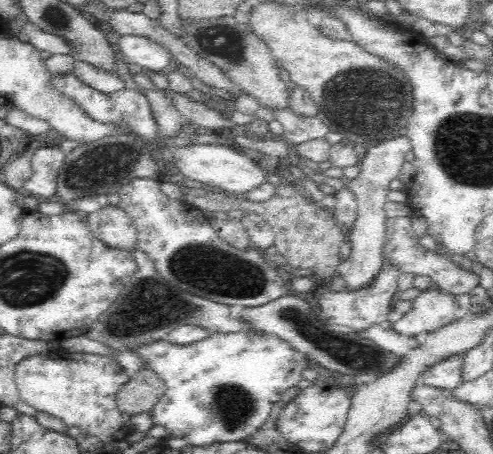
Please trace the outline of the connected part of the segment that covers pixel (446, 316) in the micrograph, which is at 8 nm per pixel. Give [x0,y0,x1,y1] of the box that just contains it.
[390,291,456,337]

